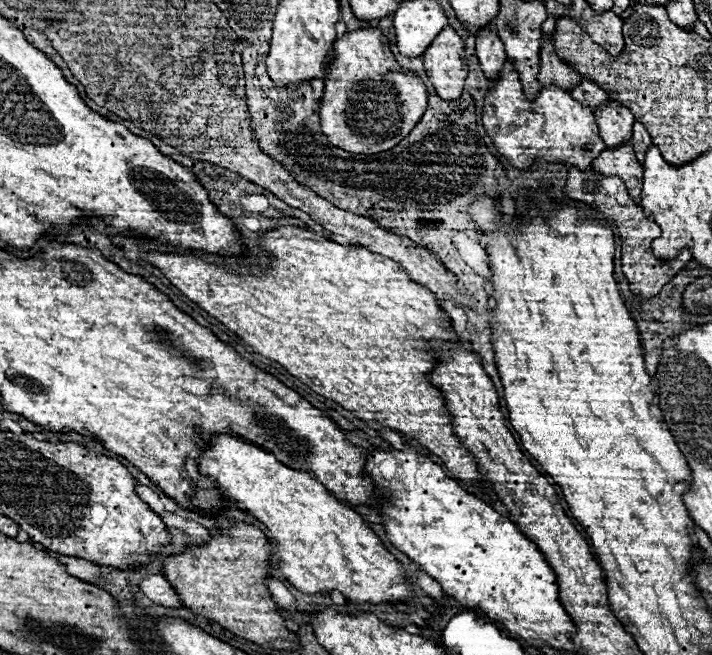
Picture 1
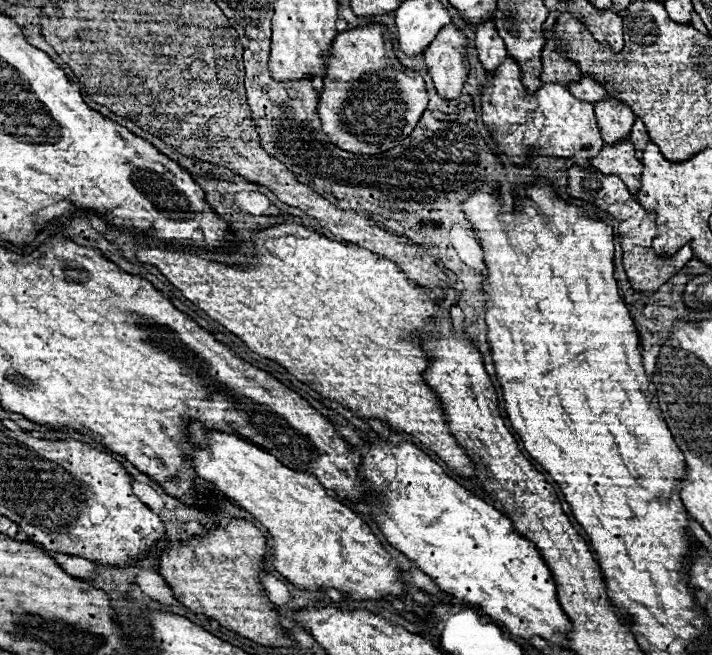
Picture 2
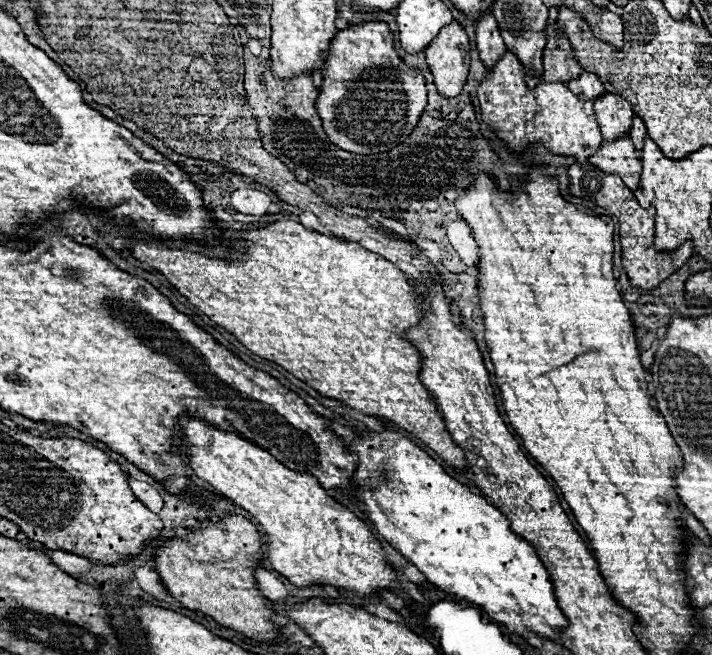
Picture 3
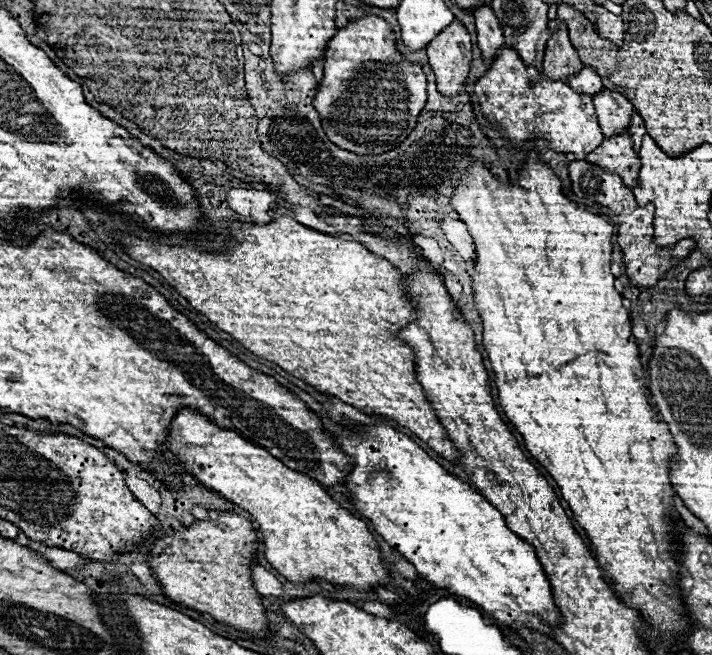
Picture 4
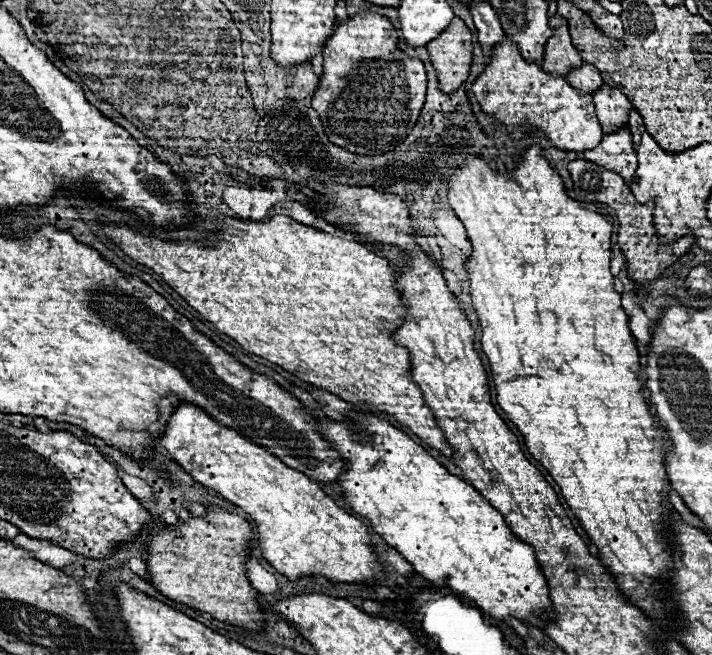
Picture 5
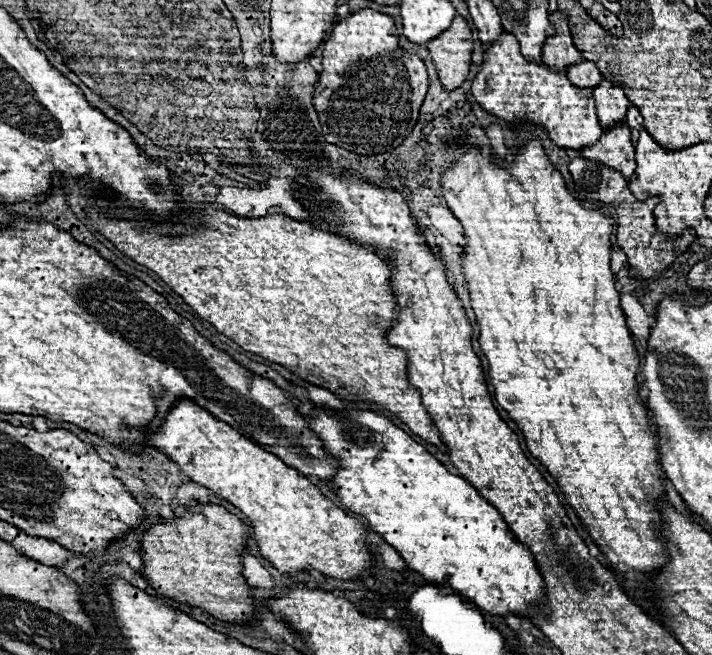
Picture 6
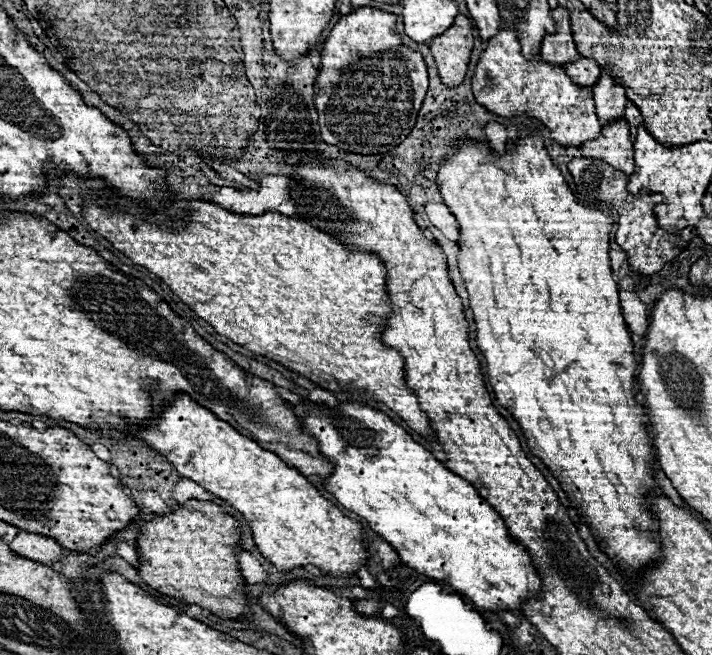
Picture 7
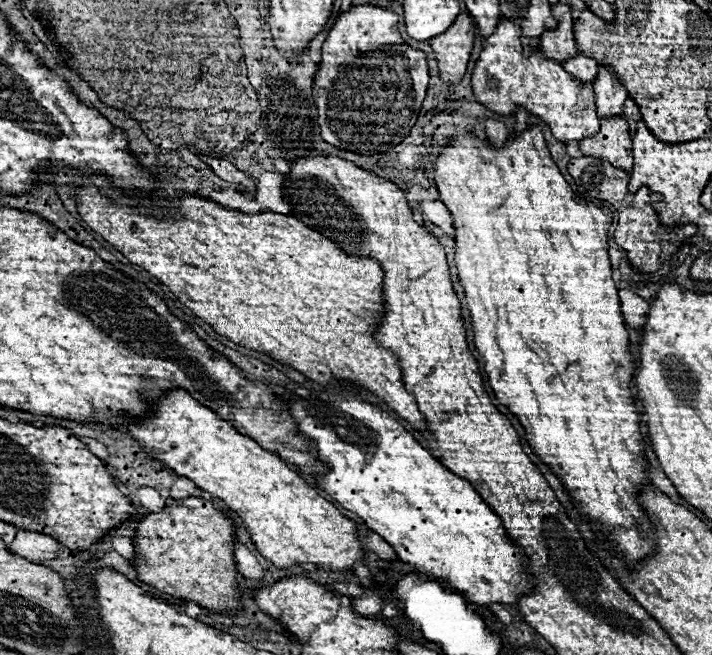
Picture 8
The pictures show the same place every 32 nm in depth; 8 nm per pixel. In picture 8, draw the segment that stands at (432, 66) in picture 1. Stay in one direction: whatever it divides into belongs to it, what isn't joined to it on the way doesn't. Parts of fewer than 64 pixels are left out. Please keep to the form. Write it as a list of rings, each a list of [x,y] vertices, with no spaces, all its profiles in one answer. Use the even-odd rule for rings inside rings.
[[[460,12],[454,24],[440,36],[430,40],[430,46],[438,60],[440,78],[446,82],[460,82],[466,74],[466,66],[474,42],[474,20],[468,12]]]

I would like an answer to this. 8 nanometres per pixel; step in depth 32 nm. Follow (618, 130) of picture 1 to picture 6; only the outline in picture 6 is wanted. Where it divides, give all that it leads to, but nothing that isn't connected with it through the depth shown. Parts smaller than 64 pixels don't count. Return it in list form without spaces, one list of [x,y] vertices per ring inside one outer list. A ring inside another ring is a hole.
[[[602,78],[602,82],[594,88],[594,100],[596,100],[596,114],[604,128],[612,128],[614,124],[626,120],[626,110],[630,102],[624,96],[624,90],[614,86],[610,80]]]

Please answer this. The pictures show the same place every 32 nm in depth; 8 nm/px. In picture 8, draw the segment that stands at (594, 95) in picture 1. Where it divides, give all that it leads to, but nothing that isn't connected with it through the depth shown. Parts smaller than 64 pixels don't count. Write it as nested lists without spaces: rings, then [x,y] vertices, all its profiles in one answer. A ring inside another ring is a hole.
[[[576,54],[568,60],[564,60],[562,66],[566,72],[570,72],[580,82],[592,82],[598,74],[598,62],[594,58],[584,56],[584,54]]]

